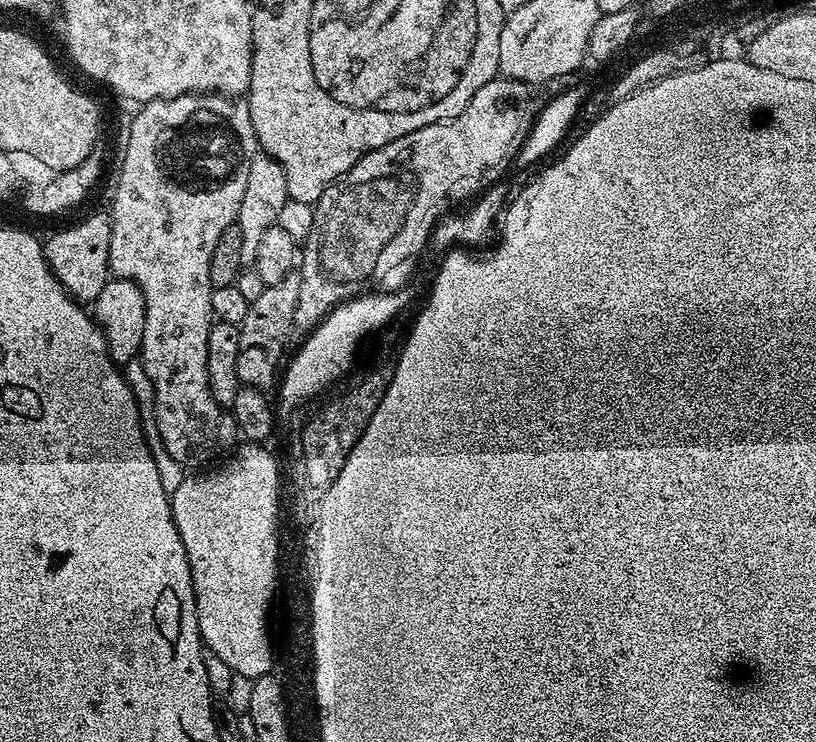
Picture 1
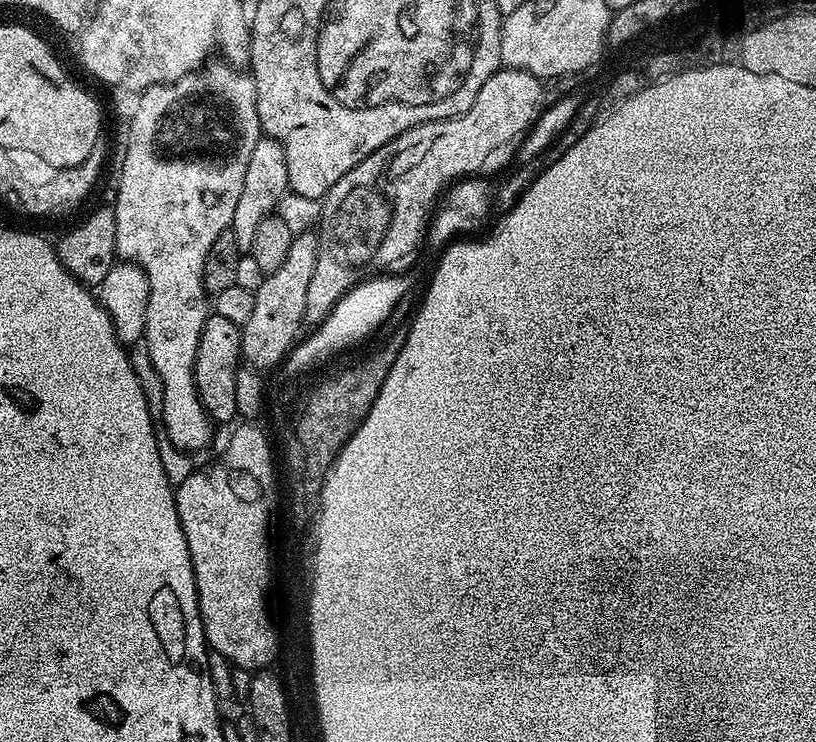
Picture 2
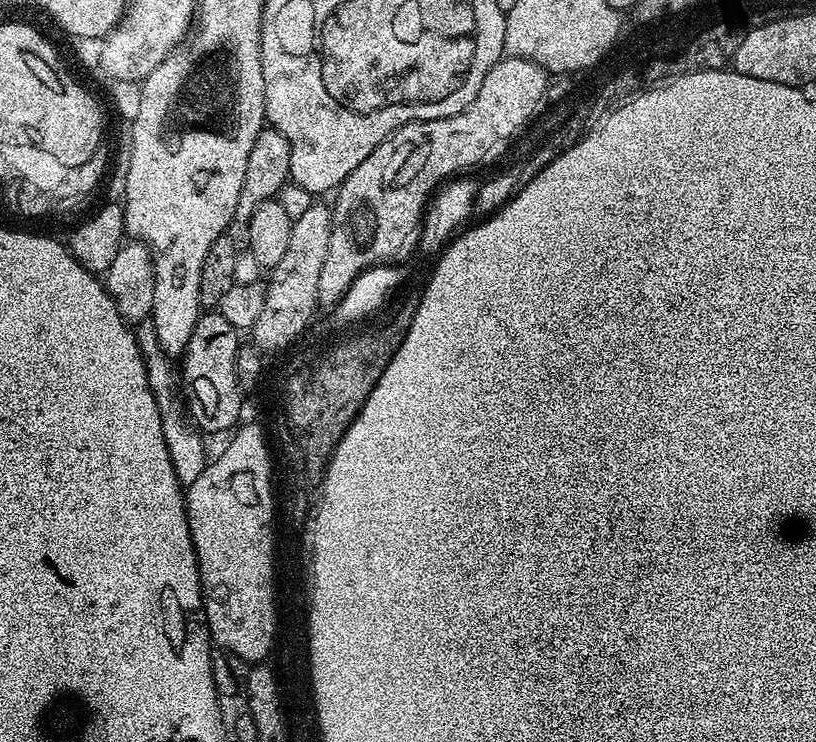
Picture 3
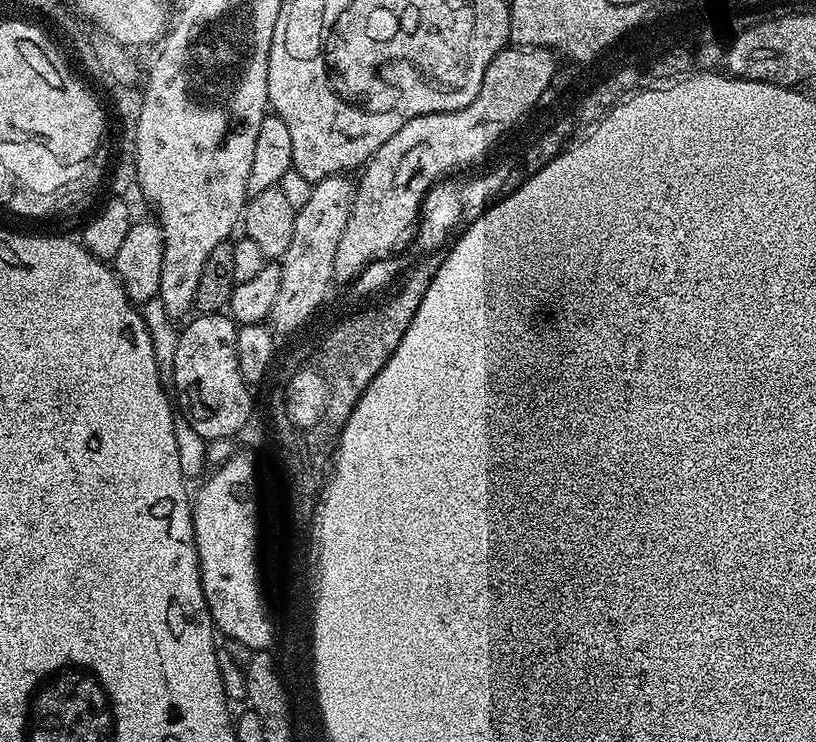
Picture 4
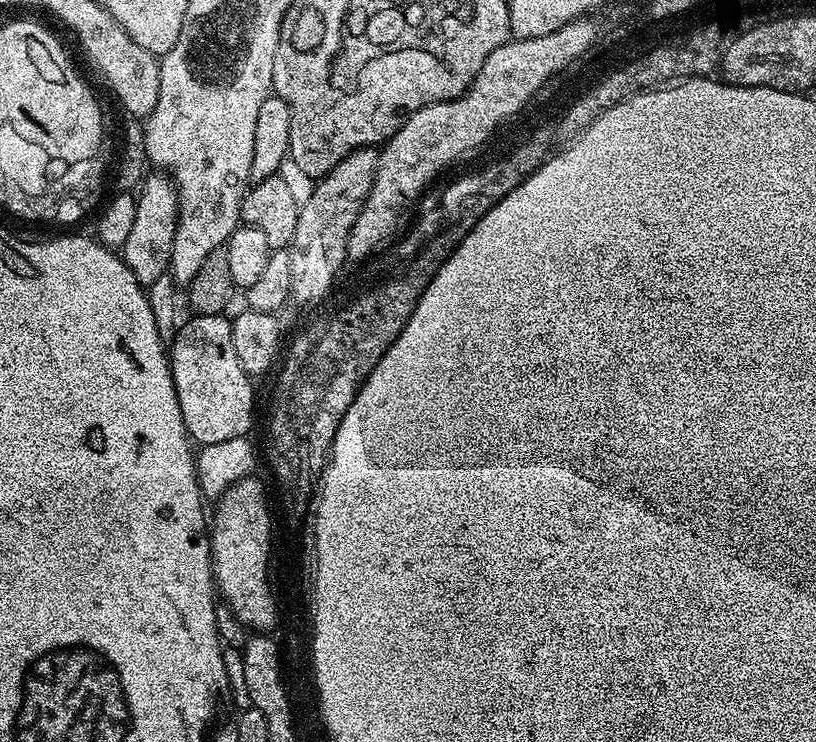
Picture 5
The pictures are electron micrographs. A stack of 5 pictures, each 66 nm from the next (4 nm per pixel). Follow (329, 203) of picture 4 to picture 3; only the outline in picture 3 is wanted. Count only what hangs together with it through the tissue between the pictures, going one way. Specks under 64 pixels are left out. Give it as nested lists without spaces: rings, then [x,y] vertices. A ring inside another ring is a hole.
[[[313,202],[302,218],[292,221],[288,249],[281,259],[280,268],[271,269],[271,277],[266,280],[264,289],[266,302],[262,305],[262,314],[250,329],[251,343],[261,353],[291,349],[291,344],[311,322],[312,315],[318,309],[318,274],[322,274],[322,262],[326,262],[326,246],[330,246],[331,229],[332,210],[327,203]]]

